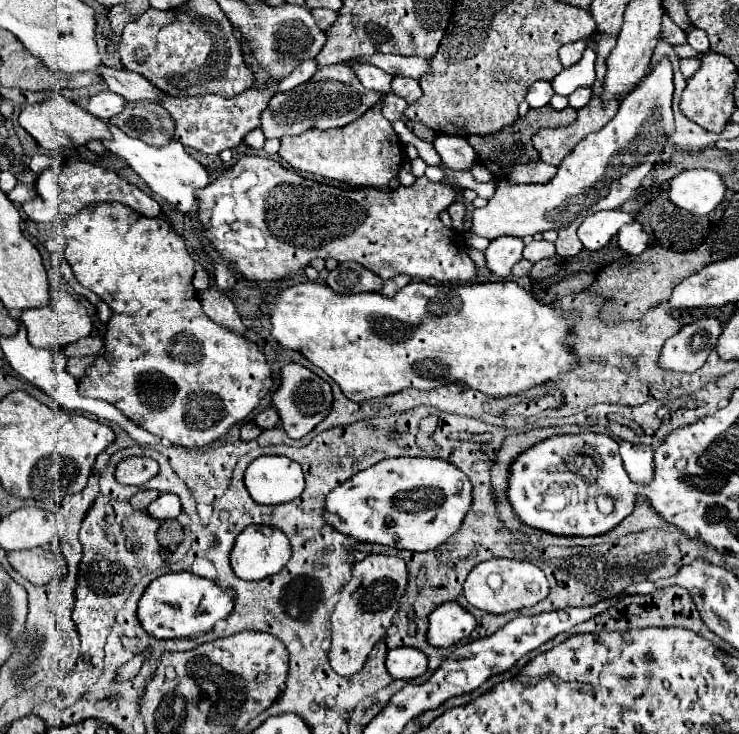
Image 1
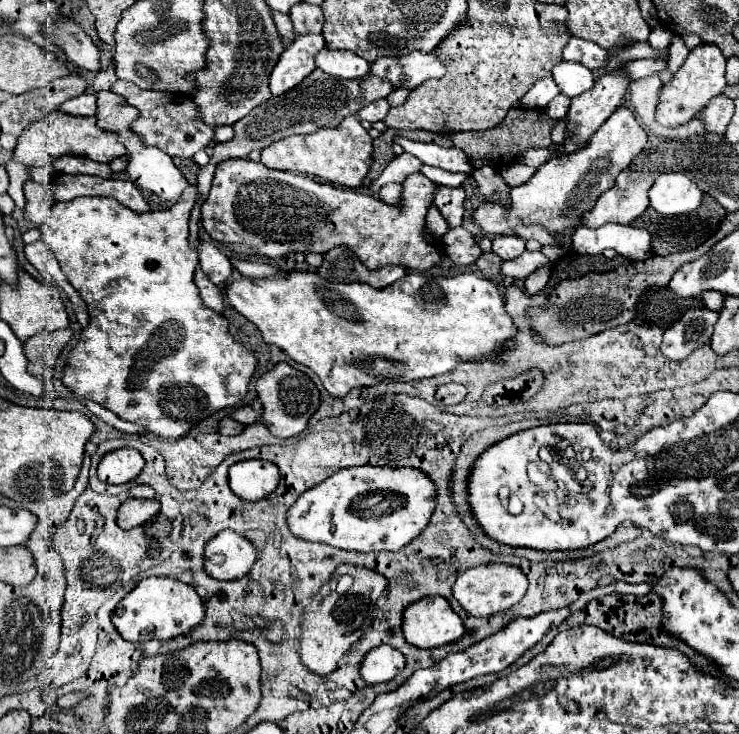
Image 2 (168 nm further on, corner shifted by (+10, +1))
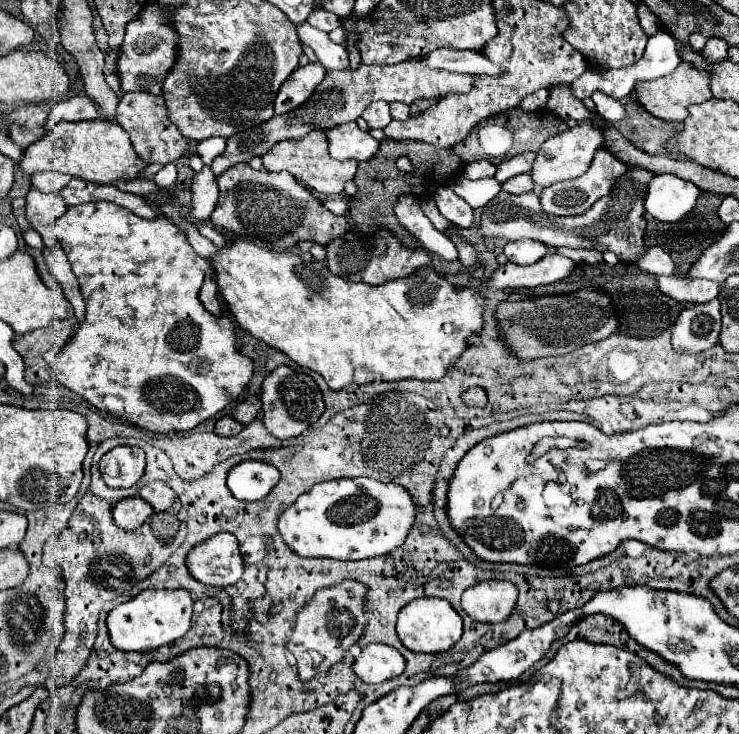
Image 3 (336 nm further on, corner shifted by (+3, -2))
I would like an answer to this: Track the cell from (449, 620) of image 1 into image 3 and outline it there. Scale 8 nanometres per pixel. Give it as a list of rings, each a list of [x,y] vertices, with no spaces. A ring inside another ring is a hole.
[[[415,599],[399,613],[397,635],[401,643],[415,653],[443,653],[449,651],[463,635],[463,619],[445,599]]]

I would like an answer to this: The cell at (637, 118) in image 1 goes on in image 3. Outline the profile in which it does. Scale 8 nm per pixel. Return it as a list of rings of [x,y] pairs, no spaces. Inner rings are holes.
[[[601,147],[597,153],[595,153],[595,159],[591,161],[587,173],[583,173],[581,177],[577,179],[569,179],[569,181],[557,181],[545,189],[541,189],[539,193],[539,199],[541,199],[541,207],[545,213],[549,215],[581,215],[585,213],[597,199],[609,195],[613,183],[617,177],[625,175],[629,171],[629,165],[623,163],[613,151]]]

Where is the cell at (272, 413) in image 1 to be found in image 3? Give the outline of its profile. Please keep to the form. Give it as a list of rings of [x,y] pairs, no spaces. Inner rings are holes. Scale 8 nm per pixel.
[[[247,399],[247,401],[241,401],[235,409],[233,409],[233,413],[231,413],[231,417],[235,419],[235,421],[239,421],[239,423],[243,423],[243,425],[249,425],[257,415],[259,415],[259,411],[261,411],[261,399]]]

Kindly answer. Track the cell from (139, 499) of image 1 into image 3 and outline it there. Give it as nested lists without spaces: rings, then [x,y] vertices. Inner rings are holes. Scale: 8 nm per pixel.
[[[155,481],[155,483],[149,483],[145,487],[139,489],[139,495],[155,509],[155,511],[167,511],[173,501],[175,501],[175,493],[173,489],[169,489],[165,483],[161,481]]]

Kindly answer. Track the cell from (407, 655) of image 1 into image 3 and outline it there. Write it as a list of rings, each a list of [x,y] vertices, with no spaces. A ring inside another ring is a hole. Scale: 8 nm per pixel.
[[[365,645],[353,663],[353,671],[363,683],[377,685],[399,677],[405,671],[405,657],[389,645]]]

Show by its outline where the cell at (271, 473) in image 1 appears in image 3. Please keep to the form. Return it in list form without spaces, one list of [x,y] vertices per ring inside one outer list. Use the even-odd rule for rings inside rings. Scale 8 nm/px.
[[[243,461],[227,475],[227,487],[241,501],[261,501],[279,483],[281,473],[263,461]]]

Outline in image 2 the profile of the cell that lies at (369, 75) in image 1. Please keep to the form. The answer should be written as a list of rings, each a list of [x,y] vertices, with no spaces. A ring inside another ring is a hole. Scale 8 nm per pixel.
[[[322,48],[316,54],[316,66],[326,74],[332,74],[336,78],[348,78],[348,80],[362,78],[370,72],[370,64],[348,50]]]

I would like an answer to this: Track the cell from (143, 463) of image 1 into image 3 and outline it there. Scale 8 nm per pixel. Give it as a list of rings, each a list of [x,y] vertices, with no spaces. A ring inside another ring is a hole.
[[[117,447],[101,457],[99,469],[109,487],[133,487],[145,473],[145,451],[139,447]]]

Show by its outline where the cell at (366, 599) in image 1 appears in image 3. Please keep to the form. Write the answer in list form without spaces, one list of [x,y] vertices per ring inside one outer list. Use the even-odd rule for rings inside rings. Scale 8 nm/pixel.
[[[345,579],[335,587],[327,587],[321,589],[313,595],[313,601],[309,605],[305,605],[299,613],[297,613],[297,621],[295,621],[295,629],[293,635],[289,639],[289,651],[295,655],[297,659],[297,669],[299,669],[299,677],[303,681],[315,677],[317,673],[325,673],[327,669],[331,669],[335,663],[339,663],[345,655],[345,651],[359,641],[359,637],[363,635],[365,629],[365,597],[367,597],[369,587],[355,581],[355,579]],[[311,651],[317,651],[323,661],[319,665],[315,665]]]

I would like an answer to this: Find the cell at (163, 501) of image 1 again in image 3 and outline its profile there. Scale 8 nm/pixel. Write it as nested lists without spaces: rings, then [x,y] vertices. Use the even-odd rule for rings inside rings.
[[[127,497],[115,503],[113,507],[113,519],[125,531],[133,531],[141,527],[151,515],[153,515],[153,507],[147,505],[141,497]]]

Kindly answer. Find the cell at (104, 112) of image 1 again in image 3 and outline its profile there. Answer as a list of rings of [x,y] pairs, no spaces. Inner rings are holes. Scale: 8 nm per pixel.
[[[75,95],[53,107],[47,121],[47,129],[53,129],[53,125],[61,121],[85,121],[85,119],[99,119],[99,117],[101,115],[93,99],[89,99],[87,95]]]

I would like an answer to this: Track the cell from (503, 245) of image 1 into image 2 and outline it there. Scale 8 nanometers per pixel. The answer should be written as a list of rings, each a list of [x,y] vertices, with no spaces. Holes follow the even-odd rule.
[[[496,236],[492,242],[492,252],[502,260],[514,260],[526,250],[526,240],[520,236]]]

